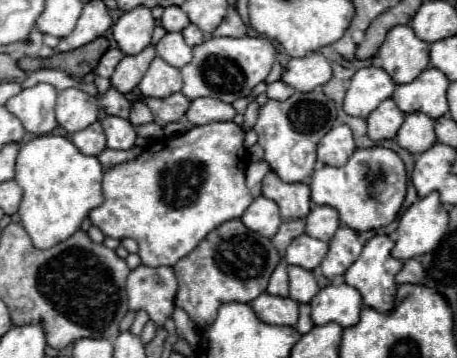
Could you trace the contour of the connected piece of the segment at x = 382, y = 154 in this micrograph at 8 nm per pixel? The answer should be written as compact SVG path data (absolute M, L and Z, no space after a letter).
M386 147L356 149L344 167L324 165L314 171L312 201L316 205L330 205L340 213L340 221L354 231L370 231L390 225L406 197L406 169L402 159Z

